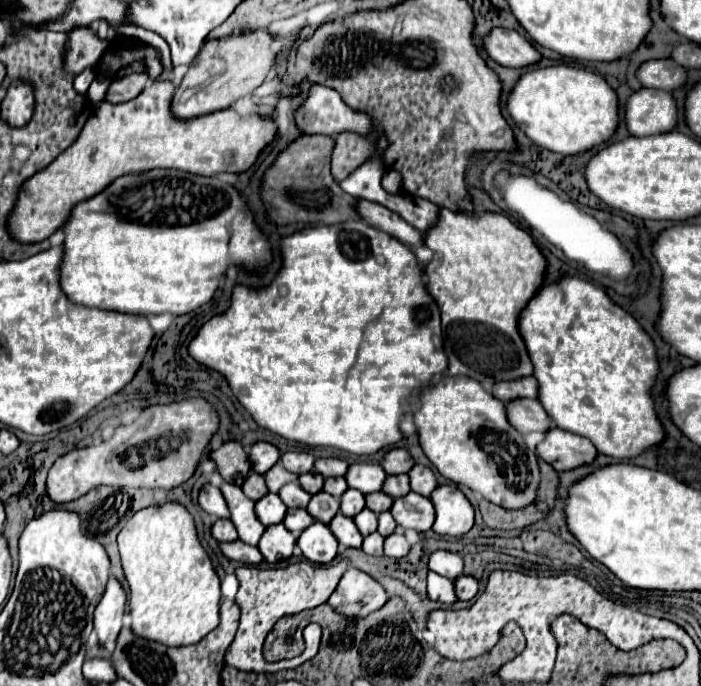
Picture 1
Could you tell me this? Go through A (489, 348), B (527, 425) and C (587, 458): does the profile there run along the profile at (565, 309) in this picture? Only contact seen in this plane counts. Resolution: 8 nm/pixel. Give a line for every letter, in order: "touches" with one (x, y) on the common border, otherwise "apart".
A: touches (522, 335)
B: touches (546, 411)
C: touches (577, 434)

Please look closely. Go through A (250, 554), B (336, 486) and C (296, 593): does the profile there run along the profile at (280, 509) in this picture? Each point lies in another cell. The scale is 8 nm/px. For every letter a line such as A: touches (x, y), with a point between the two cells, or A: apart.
A: apart
B: apart
C: apart

